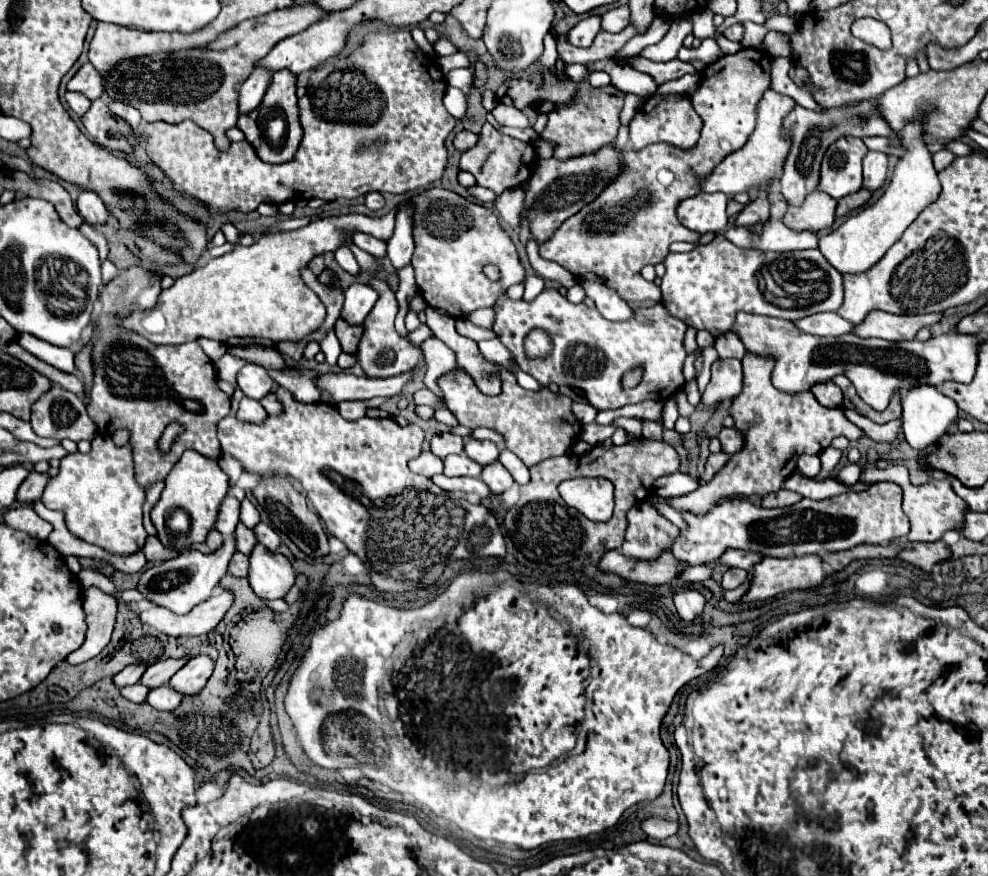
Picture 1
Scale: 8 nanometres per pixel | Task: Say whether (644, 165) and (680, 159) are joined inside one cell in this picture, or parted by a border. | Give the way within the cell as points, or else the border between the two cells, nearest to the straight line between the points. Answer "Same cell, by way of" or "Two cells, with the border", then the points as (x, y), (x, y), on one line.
Same cell, by way of (661, 160)

